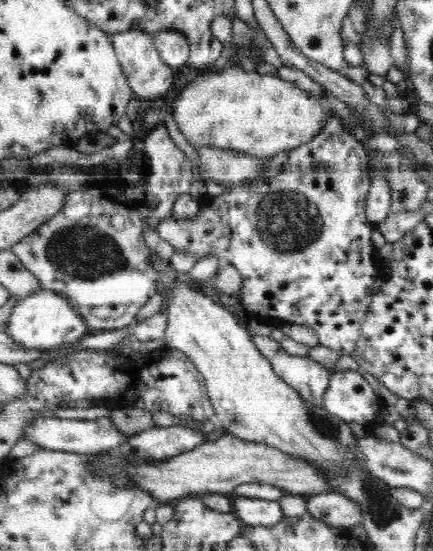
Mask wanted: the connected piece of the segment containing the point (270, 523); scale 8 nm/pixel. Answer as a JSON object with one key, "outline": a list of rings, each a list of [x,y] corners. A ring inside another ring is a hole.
{"outline":[[[236,497],[232,500],[232,512],[246,526],[274,527],[284,517],[283,508],[278,501],[244,497]]]}

